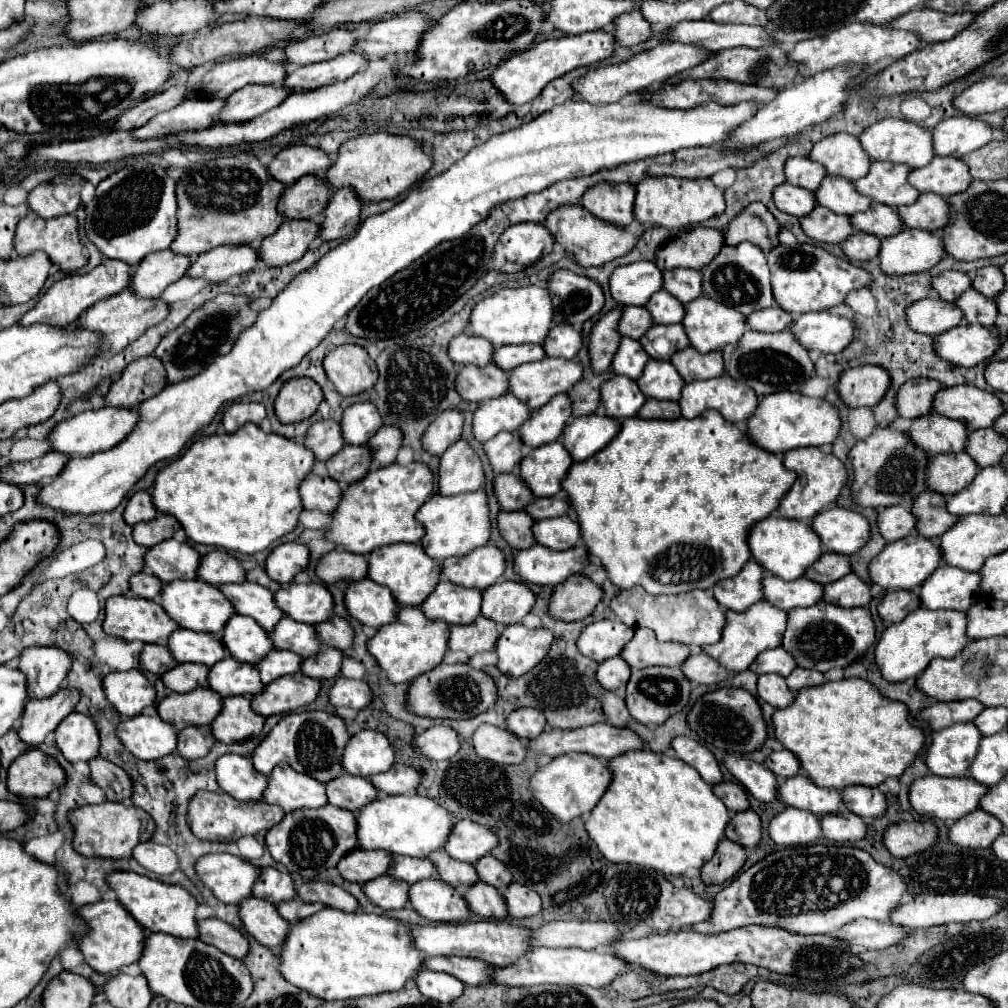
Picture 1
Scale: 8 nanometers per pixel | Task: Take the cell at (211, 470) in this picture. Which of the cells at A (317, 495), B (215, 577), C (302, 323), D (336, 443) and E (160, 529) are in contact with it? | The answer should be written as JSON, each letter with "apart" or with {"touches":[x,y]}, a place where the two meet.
{"A":{"touches":[299,492]},"B":{"touches":[223,550]},"C":{"touches":[180,453]},"D":{"touches":[311,451]},"E":{"touches":[173,517]}}

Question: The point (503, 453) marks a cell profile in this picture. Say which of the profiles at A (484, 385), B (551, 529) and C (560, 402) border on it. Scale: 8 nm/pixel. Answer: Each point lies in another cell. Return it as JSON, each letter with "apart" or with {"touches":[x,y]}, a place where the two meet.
{"A":"apart","B":"apart","C":{"touches":[521,440]}}

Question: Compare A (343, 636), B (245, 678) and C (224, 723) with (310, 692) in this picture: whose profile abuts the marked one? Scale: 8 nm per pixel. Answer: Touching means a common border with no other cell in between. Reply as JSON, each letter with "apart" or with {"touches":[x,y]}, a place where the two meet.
{"A":"apart","B":{"touches":[259,692]},"C":{"touches":[254,709]}}

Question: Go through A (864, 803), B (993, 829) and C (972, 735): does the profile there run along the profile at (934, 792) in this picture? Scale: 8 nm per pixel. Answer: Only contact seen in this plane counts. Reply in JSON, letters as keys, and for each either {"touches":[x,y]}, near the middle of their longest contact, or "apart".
{"A":"apart","B":{"touches":[965,815]},"C":{"touches":[948,776]}}

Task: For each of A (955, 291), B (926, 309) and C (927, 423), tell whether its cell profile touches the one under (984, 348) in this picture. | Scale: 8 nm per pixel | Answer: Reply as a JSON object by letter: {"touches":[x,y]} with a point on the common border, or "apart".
{"A":"apart","B":{"touches":[948,329]},"C":"apart"}

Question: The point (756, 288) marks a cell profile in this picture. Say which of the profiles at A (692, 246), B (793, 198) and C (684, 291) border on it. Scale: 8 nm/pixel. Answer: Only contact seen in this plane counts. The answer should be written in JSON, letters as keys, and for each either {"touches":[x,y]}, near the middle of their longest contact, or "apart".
{"A":{"touches":[713,258]},"B":"apart","C":{"touches":[702,282]}}

